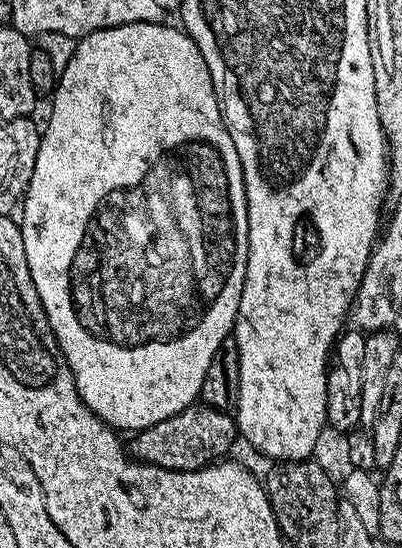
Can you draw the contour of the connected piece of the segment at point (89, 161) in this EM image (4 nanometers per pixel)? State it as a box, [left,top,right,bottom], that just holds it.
[20,22,248,432]

